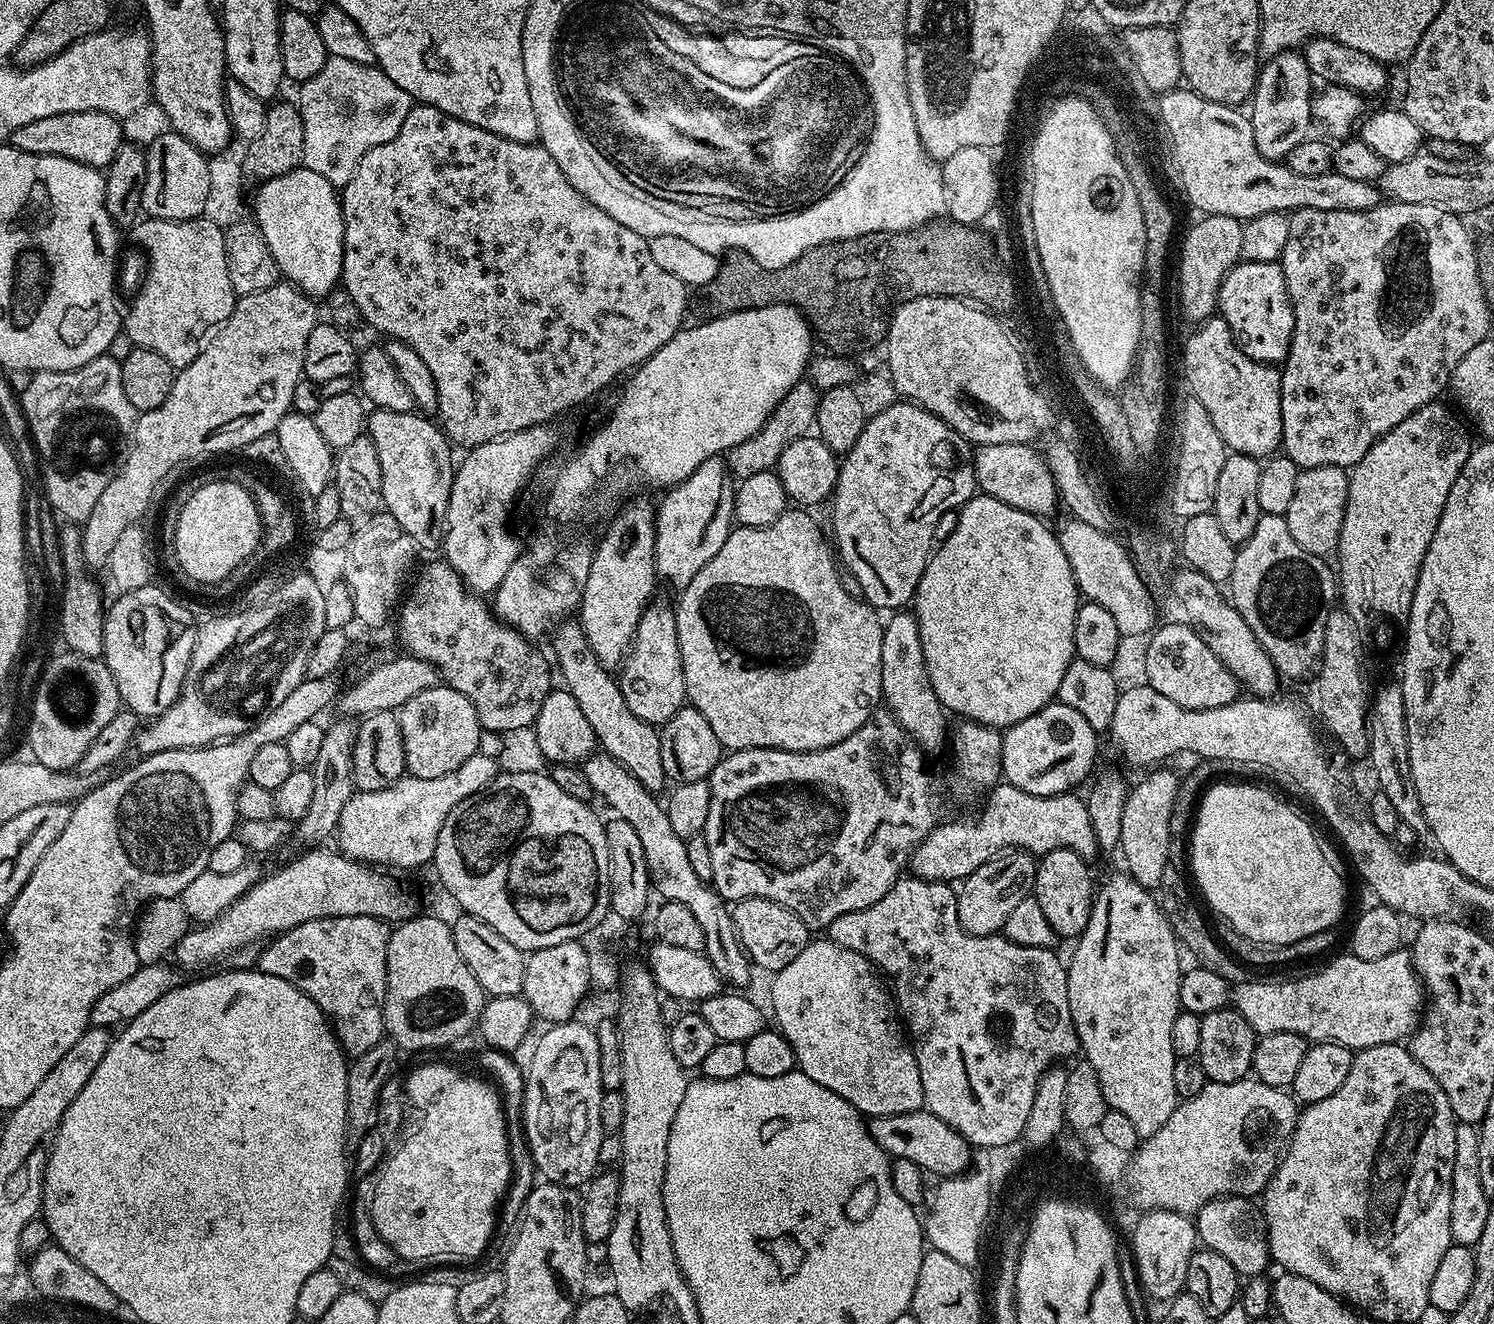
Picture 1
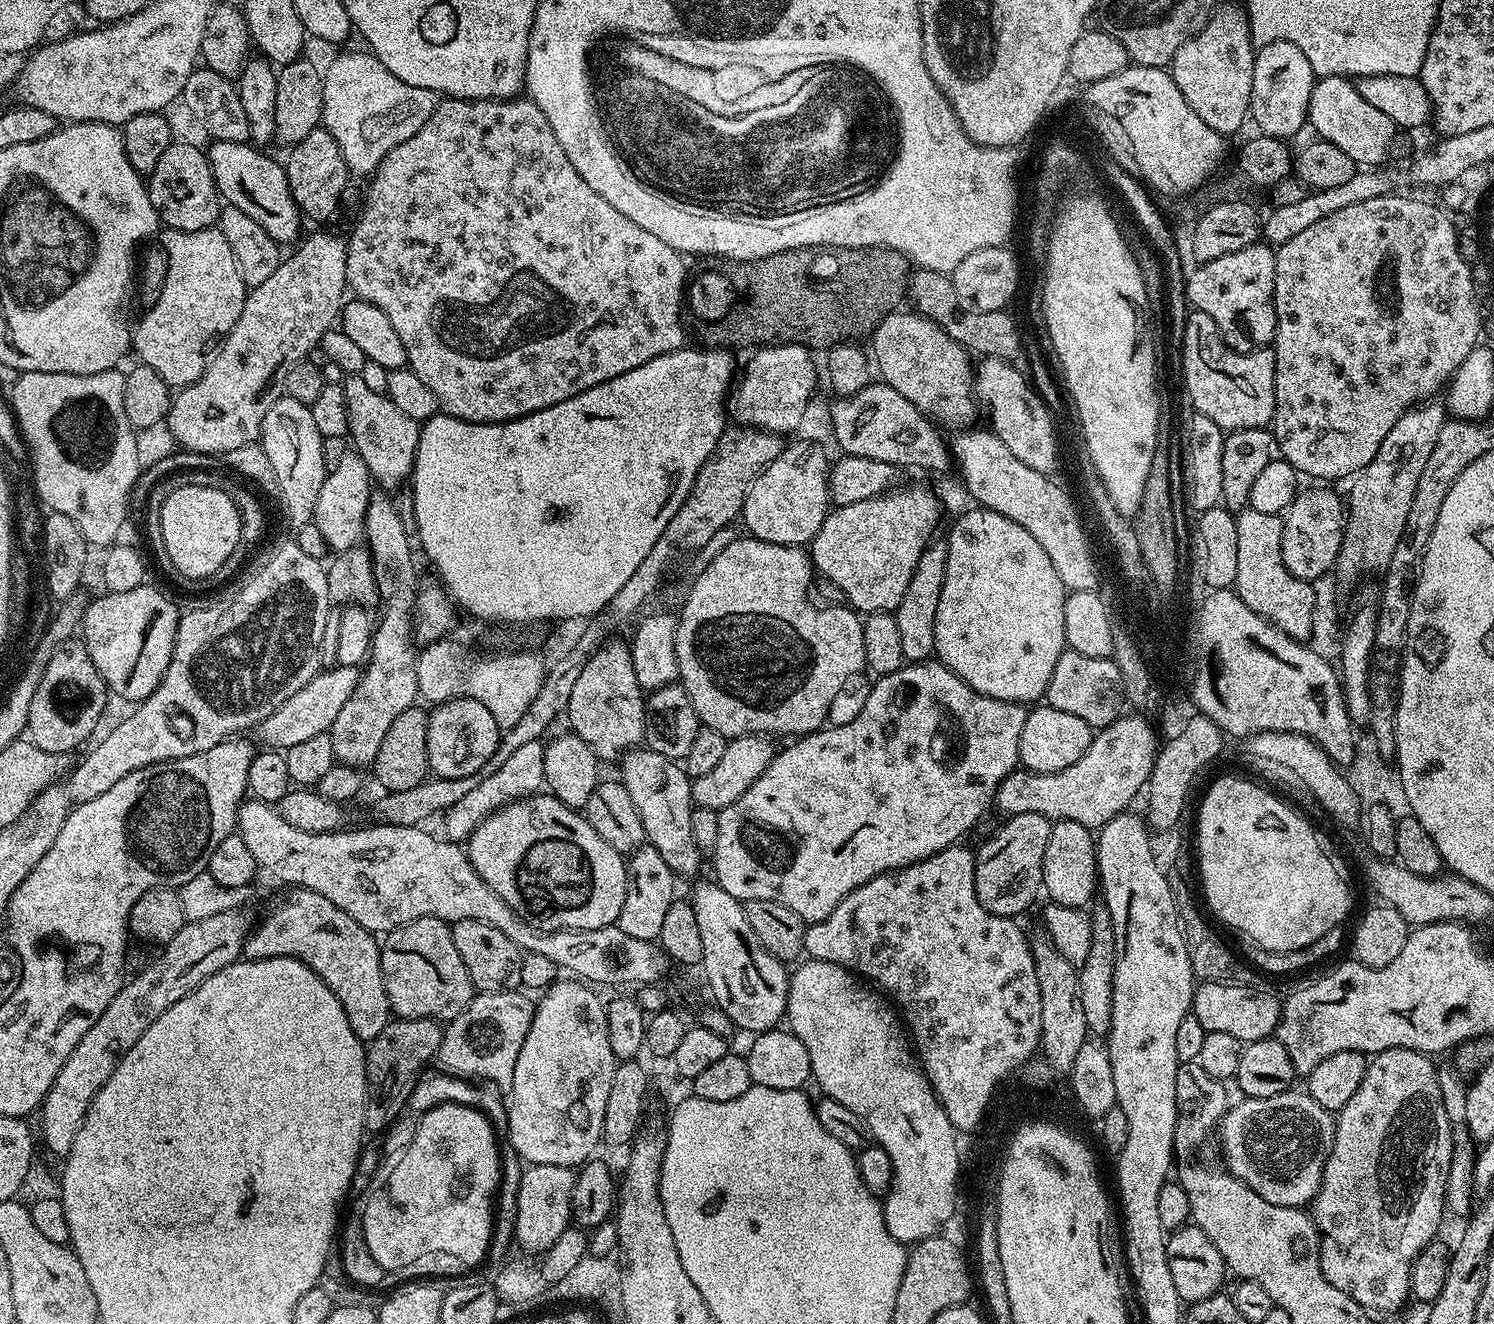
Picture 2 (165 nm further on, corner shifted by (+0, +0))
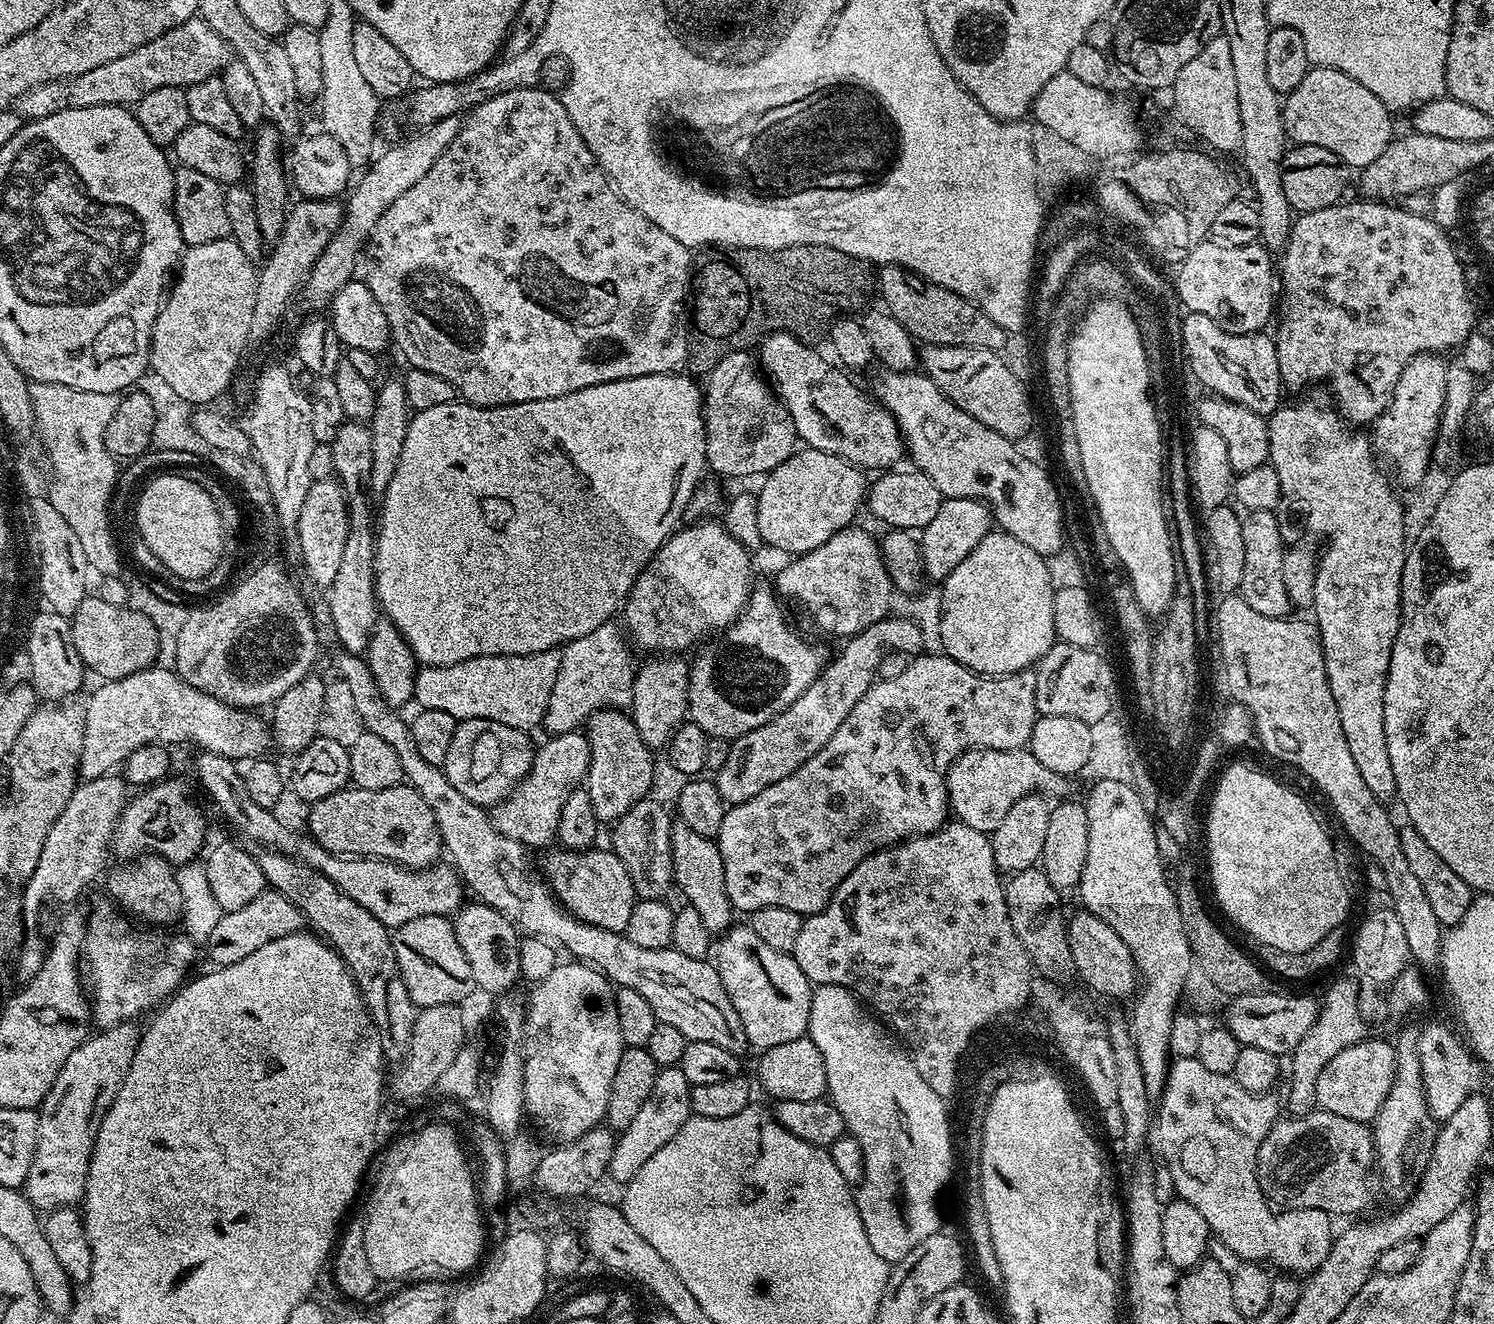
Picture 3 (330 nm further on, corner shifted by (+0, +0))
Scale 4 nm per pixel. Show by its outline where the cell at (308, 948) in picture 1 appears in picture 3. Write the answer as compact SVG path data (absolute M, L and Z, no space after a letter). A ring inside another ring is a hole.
M266 890L254 898L242 910L225 912L218 918L218 926L214 926L214 931L206 941L208 956L216 966L242 962L242 958L247 958L254 954L261 946L266 946L266 942L274 942L274 938L282 938L286 934L305 931L306 919L299 907L284 896L282 893Z

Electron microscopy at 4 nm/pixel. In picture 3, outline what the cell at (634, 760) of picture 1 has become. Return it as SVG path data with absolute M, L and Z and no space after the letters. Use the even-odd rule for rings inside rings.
M677 823L672 830L672 873L674 884L685 896L687 907L698 910L698 915L713 938L720 938L733 927L734 909L726 894L726 870L715 839L694 834L690 826Z

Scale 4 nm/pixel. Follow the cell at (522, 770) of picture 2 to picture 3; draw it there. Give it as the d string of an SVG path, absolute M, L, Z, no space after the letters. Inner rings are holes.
M583 731L553 735L546 740L548 741L541 748L539 745L535 749L528 775L490 812L492 824L499 832L519 840L525 846L548 846L557 839L562 806L568 795L581 787L588 775L588 768L592 765L592 749L589 748L587 735Z

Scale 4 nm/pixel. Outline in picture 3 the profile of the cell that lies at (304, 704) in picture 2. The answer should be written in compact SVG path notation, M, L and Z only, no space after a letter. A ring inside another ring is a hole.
M144 668L126 678L105 680L99 686L84 704L84 745L79 771L84 780L109 775L115 769L112 767L123 765L131 752L153 743L171 716L176 724L184 720L189 738L199 749L228 760L240 762L243 756L252 758L267 753L264 751L268 743L271 745L274 740L269 725L256 717L259 715L208 696L181 680L172 668Z

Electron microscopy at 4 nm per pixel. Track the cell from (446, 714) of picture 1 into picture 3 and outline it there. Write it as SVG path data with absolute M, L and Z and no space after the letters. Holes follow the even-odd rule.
M486 718L459 721L454 742L450 742L450 750L442 765L446 778L450 778L454 790L458 790L458 794L466 794L470 802L481 806L499 804L532 768L534 743L528 736L531 735L523 728Z

